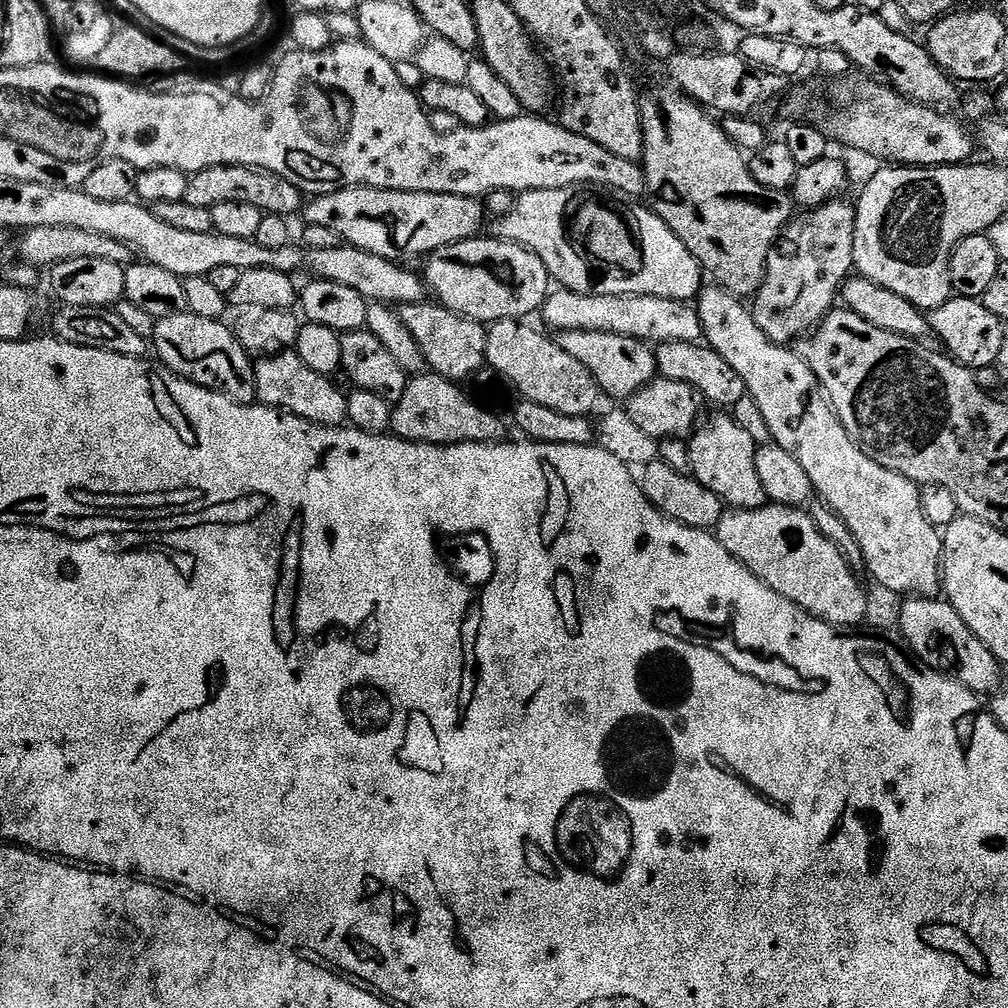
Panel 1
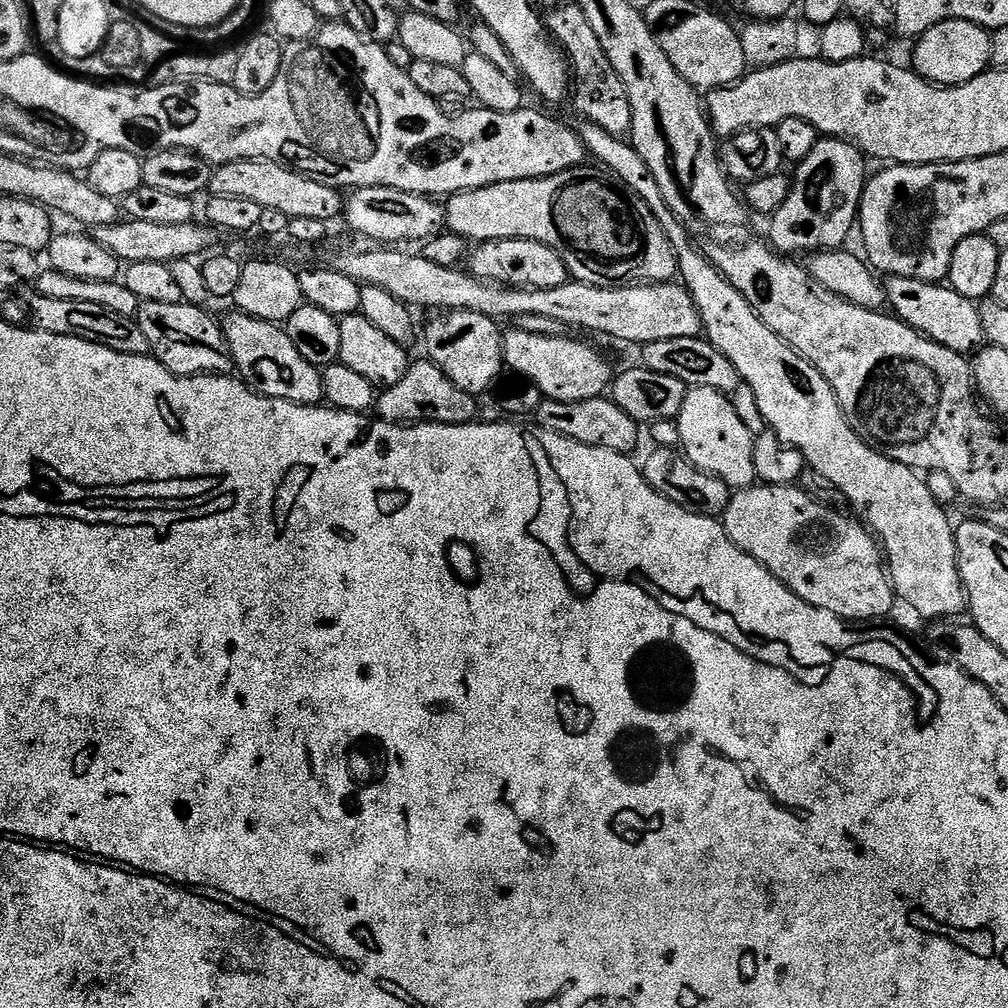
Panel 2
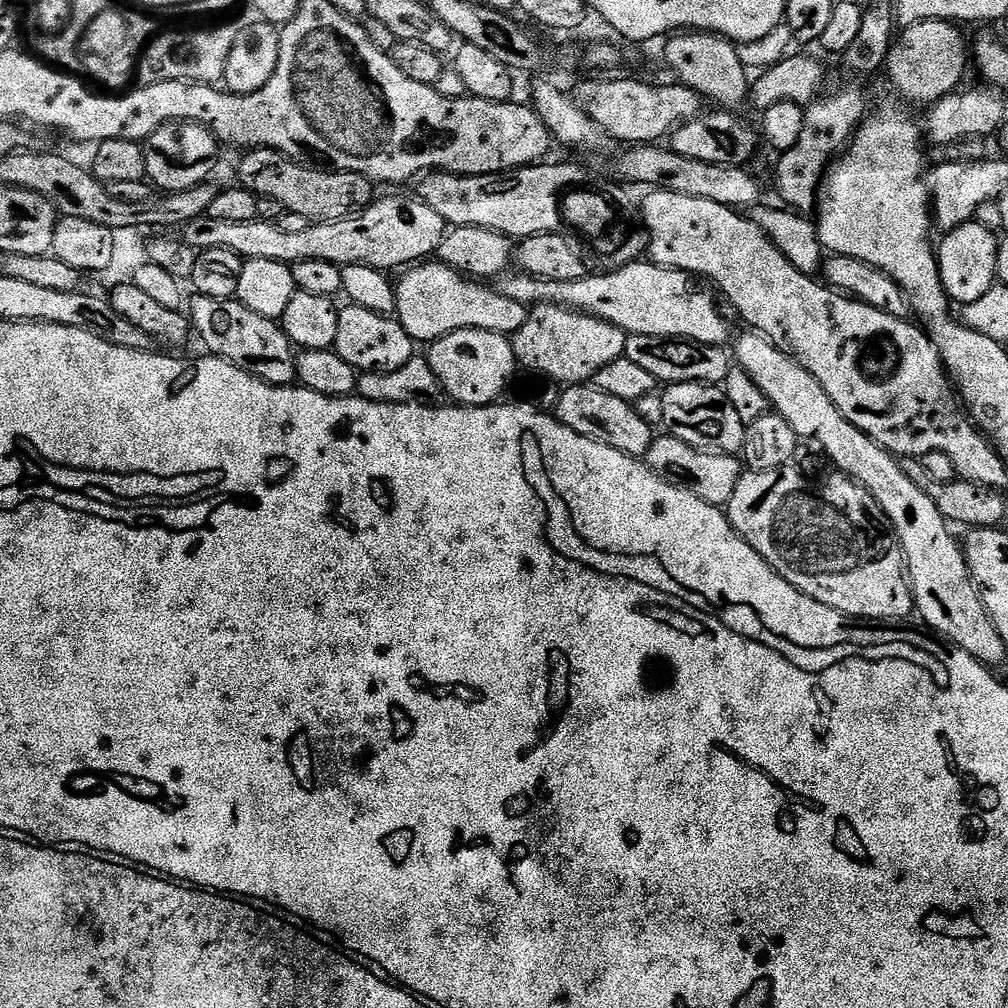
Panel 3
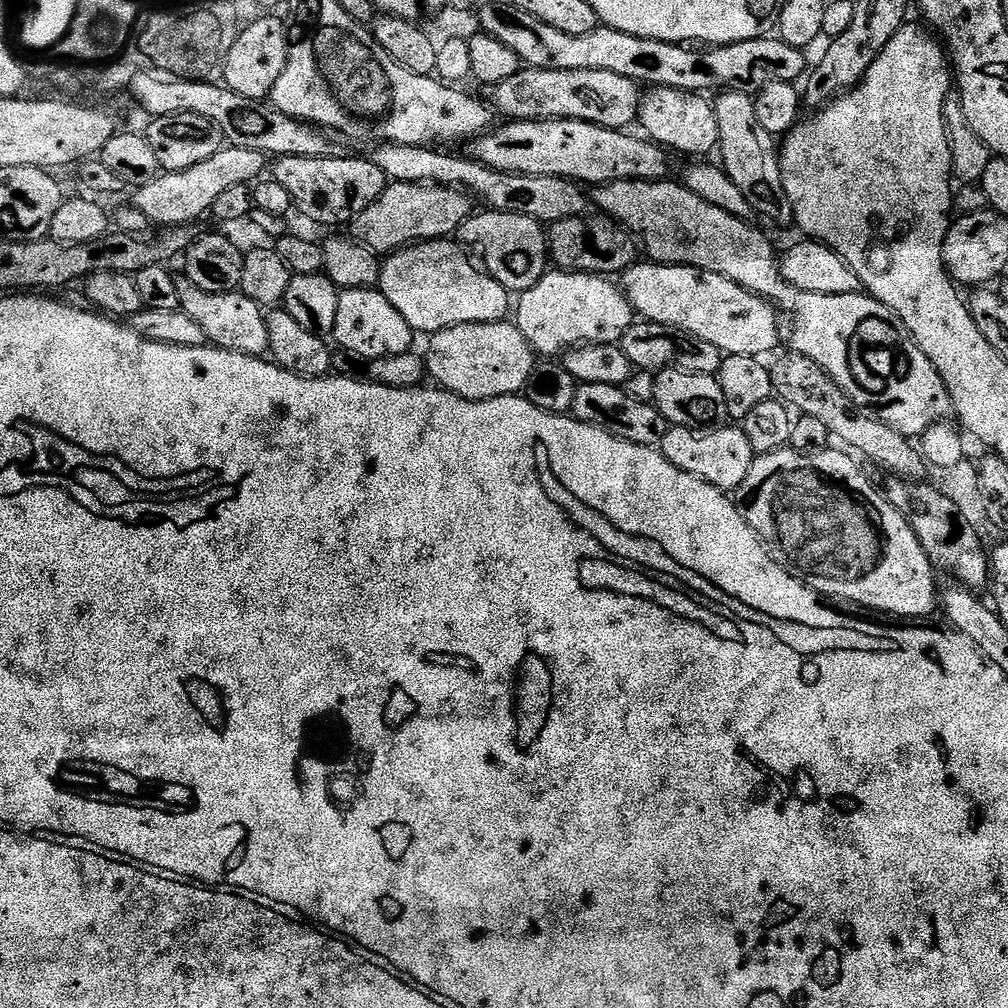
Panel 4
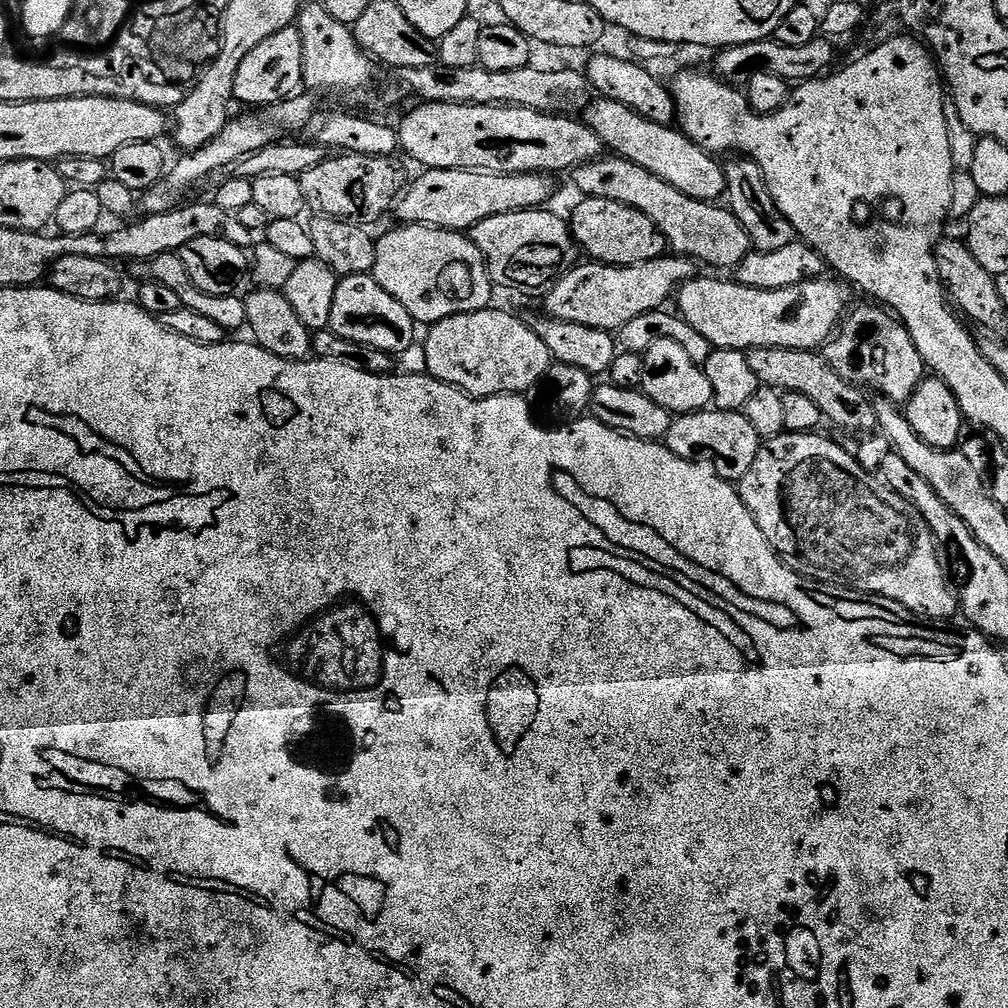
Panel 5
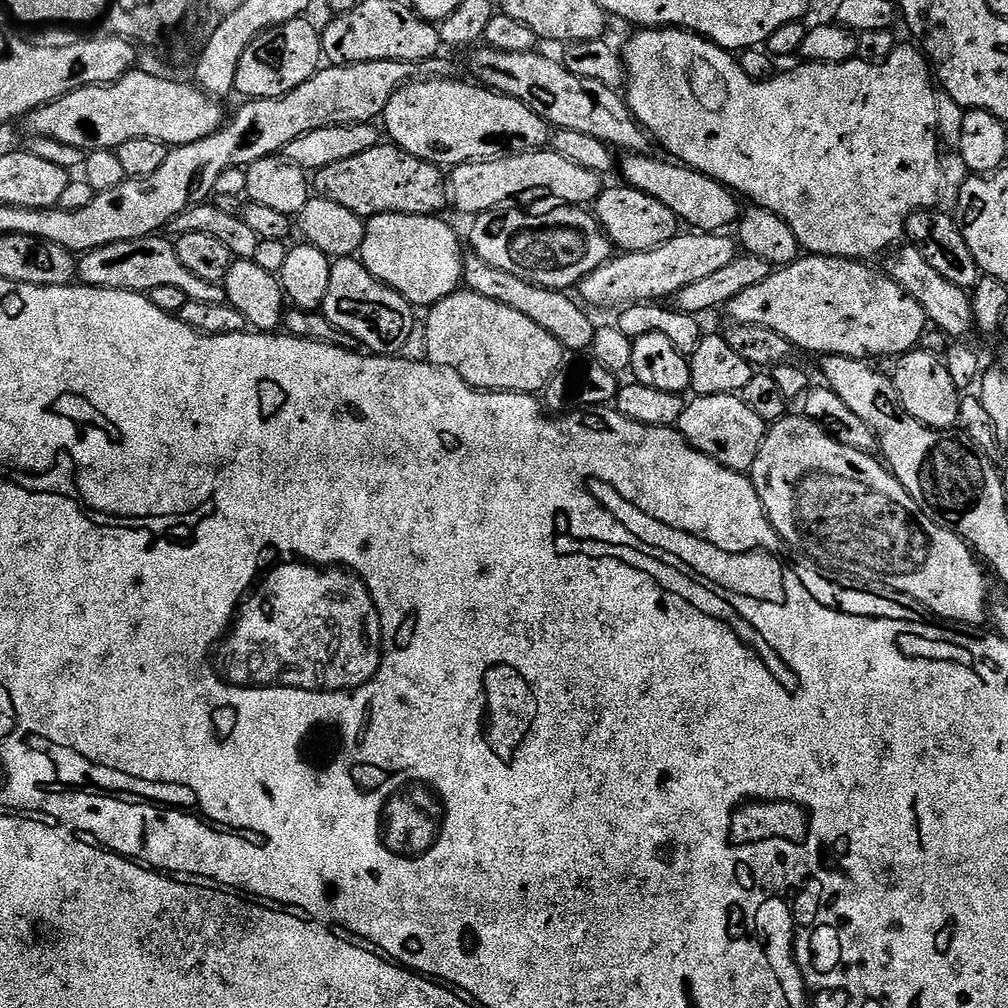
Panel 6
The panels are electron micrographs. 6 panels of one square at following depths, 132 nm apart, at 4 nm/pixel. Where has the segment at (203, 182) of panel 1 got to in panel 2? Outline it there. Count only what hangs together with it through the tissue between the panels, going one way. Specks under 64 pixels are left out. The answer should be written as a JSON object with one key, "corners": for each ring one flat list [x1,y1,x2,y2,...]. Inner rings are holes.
{"corners":[[235,160,221,164,213,171,207,191,222,198,247,198,249,202,258,202,260,209,282,210,290,218,318,218,325,222,339,217,346,203,341,189,326,186,321,180,274,160]]}

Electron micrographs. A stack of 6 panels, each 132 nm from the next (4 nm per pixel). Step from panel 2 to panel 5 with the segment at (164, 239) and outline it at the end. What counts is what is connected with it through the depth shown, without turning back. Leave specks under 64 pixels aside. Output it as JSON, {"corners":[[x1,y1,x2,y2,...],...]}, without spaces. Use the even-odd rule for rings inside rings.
{"corners":[[429,168,409,183,394,205,400,224,429,224,467,233,478,222,507,212,540,210,552,196,552,184,539,172,490,172,470,168]]}

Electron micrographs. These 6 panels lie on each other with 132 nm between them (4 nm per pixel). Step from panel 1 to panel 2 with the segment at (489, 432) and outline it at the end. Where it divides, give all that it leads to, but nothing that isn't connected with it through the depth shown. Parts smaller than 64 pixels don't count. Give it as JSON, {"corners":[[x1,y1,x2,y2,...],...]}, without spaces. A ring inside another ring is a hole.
{"corners":[[427,358,413,359,408,366,408,373,400,382,394,382,394,386,383,389,374,401,374,412,379,419,388,420,391,424,470,424,477,419,477,397,471,396,466,390,458,390,442,370]]}

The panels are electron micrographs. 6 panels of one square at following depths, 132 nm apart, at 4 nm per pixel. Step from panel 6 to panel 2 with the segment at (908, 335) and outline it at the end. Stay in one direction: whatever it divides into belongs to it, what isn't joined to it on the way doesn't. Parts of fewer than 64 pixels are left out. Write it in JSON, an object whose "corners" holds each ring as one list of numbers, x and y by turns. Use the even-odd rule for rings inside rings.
{"corners":[[376,246,373,247,373,252,344,252,341,256,336,256,330,260,330,266,334,270,338,270,342,274,346,274,346,278,354,278,357,284,363,286,369,284,370,286,378,286,378,290,386,290,390,294,394,294,394,298,398,298,402,303,411,306,413,309,419,308,436,308,432,310,455,310,457,312,473,312,474,314,486,314,492,320,497,322,504,322,504,319,515,318,522,314,538,314,541,318,554,318,554,322,564,325,565,329,572,330,572,328,589,328,592,332,601,332,604,336,613,336,616,340,625,340,628,344,637,344,643,346,650,342,658,342,666,338,690,338,691,336,700,336,702,332,702,325,700,322,700,315,694,306,694,302,690,298,690,294,684,288,684,285,679,282,669,282,666,284,629,284,627,286,617,286,615,288,599,288,598,286,590,286,589,284,577,284,569,282,562,286,554,286,553,288,509,288,507,284,493,284,490,280,480,280,477,276,473,276,467,270,461,270,459,267,447,268,446,266,438,266,434,262,426,262,426,258,412,252,400,252,404,250,397,250,392,246]]}

